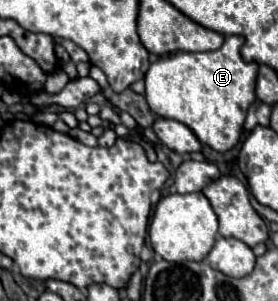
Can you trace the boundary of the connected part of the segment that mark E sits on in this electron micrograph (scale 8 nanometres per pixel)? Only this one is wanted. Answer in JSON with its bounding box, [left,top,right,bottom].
[145,36,259,152]

